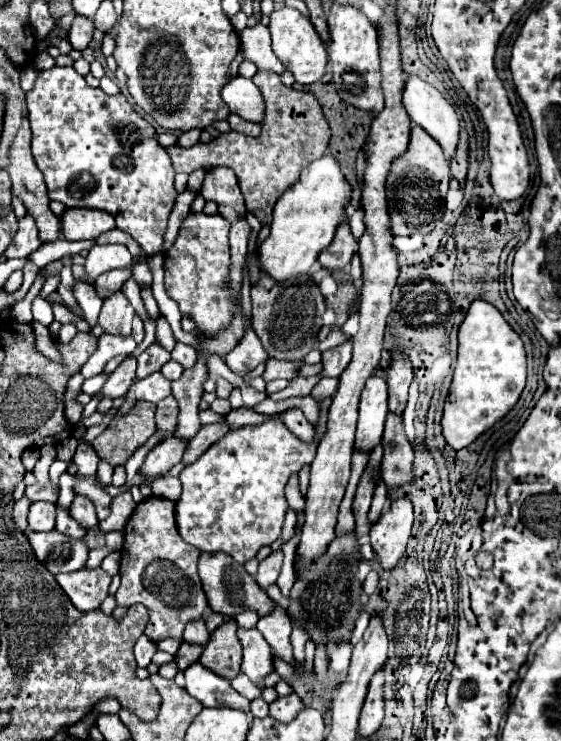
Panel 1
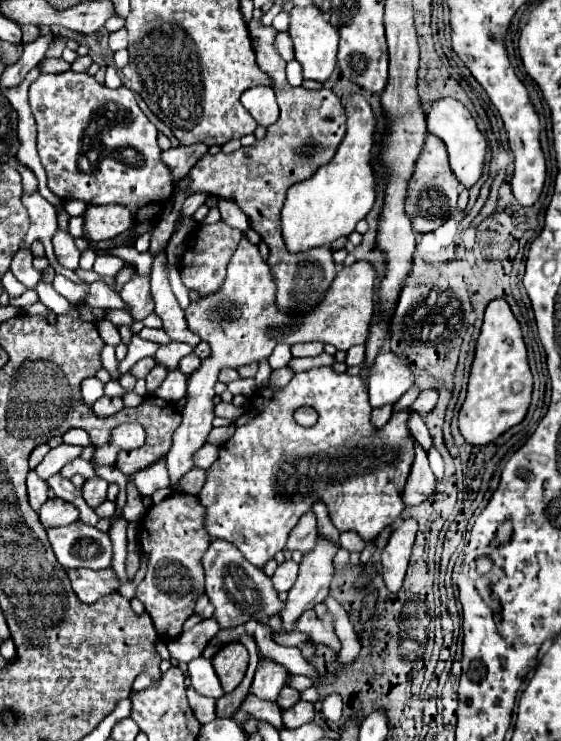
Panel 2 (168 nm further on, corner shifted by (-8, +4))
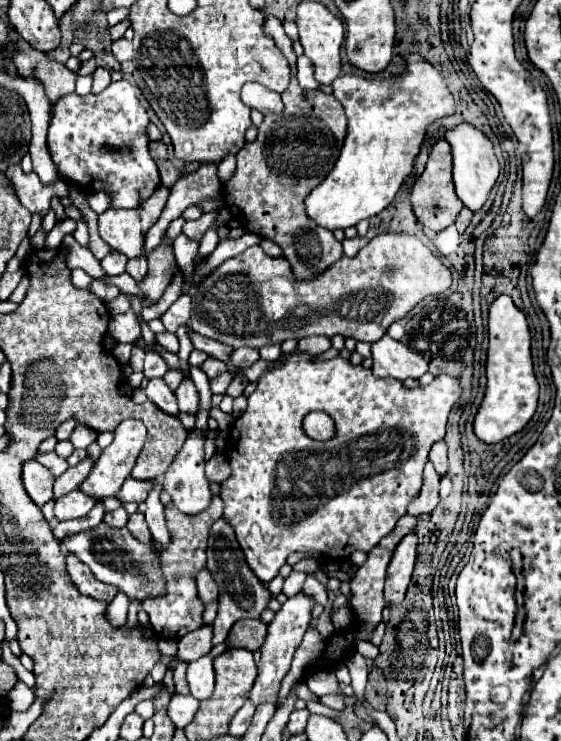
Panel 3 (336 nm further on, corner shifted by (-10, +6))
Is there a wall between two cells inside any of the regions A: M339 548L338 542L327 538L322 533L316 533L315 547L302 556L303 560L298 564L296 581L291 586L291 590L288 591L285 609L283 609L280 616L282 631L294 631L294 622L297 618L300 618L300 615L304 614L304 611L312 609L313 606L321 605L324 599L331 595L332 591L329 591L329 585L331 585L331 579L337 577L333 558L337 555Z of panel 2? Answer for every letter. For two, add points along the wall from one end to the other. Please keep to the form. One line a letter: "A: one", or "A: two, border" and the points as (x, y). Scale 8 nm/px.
A: one

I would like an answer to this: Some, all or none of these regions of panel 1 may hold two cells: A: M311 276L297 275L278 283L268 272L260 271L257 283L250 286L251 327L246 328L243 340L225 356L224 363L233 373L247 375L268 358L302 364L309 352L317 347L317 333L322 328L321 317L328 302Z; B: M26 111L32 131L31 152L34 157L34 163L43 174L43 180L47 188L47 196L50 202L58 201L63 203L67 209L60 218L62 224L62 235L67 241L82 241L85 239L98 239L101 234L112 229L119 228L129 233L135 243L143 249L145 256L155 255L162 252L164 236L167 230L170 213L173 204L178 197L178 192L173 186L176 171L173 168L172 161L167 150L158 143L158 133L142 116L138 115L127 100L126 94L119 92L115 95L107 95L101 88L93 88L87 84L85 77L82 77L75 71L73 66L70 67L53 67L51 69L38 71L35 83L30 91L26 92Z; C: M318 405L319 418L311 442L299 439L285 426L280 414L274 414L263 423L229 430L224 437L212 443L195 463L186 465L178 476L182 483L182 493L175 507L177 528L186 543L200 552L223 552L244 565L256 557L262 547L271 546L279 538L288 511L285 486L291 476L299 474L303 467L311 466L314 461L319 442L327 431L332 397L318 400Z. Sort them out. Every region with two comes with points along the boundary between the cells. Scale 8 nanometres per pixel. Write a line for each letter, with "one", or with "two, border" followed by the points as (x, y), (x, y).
A: two, border (251, 327), (260, 342), (269, 357)
B: two, border (67, 208), (87, 207), (106, 210), (115, 219), (116, 227)
C: one

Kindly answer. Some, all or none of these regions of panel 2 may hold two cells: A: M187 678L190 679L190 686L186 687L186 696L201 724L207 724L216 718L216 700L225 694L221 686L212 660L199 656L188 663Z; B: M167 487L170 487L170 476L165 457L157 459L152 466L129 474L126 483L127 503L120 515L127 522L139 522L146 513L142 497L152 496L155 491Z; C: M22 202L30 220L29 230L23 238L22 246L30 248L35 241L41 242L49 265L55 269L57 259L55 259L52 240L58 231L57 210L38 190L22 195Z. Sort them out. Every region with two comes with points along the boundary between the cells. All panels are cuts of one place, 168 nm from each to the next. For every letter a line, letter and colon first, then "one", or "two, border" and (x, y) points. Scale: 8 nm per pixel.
A: two, border (190, 686), (201, 694), (216, 699)
B: two, border (133, 474), (133, 484), (142, 496)
C: one

